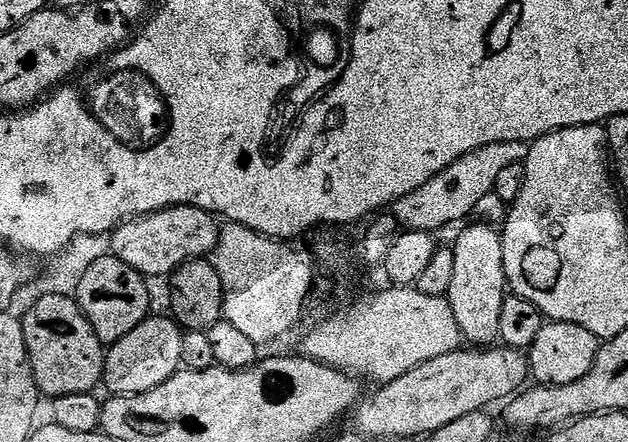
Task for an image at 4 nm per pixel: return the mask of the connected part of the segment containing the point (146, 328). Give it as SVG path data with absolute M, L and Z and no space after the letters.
M149 316L145 322L138 324L138 328L134 328L134 332L126 332L126 336L122 336L122 340L113 342L107 347L104 355L103 389L108 389L107 393L112 396L141 394L142 392L150 392L150 388L158 388L158 384L166 384L166 380L173 378L176 371L181 369L182 336L184 333L180 323L171 316L165 316L165 318Z

